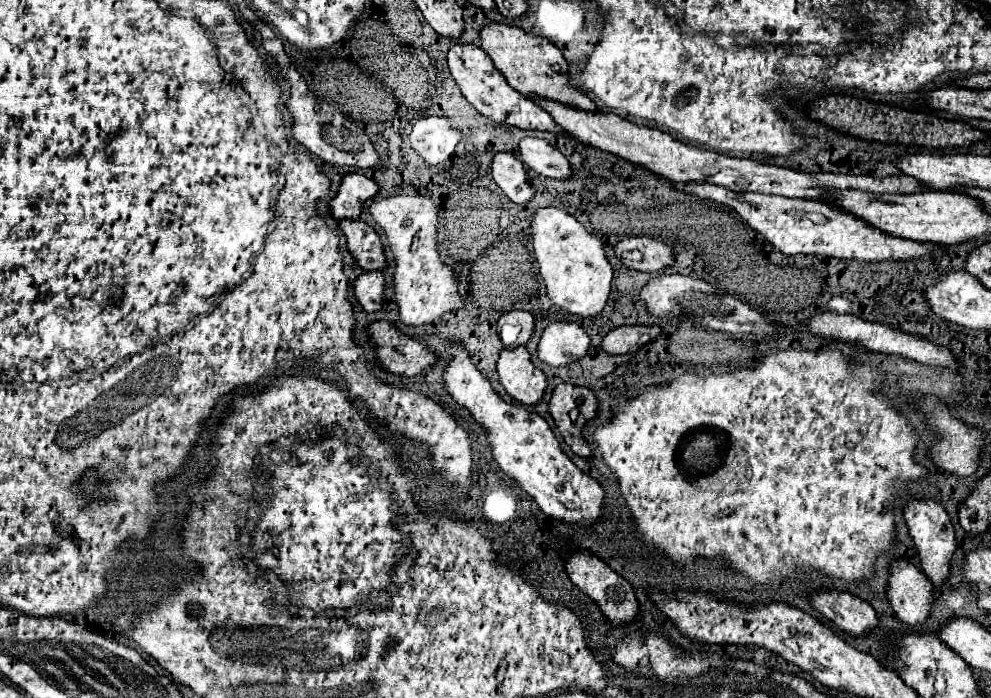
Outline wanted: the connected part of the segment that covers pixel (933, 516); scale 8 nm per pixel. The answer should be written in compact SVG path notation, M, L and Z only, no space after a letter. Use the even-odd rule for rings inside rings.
M911 497L905 507L903 507L903 517L905 523L909 527L909 535L917 547L921 565L925 575L935 583L941 585L943 579L949 575L949 561L957 549L957 541L955 541L955 529L943 509L941 503L933 501L933 499L915 499Z

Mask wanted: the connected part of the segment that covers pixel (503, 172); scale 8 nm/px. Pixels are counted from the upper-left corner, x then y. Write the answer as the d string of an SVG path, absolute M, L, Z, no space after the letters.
M497 153L491 171L495 183L505 189L513 203L527 203L535 197L537 189L529 183L523 163L513 153Z

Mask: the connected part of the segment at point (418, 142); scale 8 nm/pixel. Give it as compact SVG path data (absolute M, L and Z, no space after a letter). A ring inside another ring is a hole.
M429 115L413 125L409 135L411 147L429 165L439 165L449 159L461 141L461 131L443 115Z

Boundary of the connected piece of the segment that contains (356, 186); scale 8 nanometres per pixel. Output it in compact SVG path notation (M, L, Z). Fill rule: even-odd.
M347 173L341 189L331 201L331 213L335 219L359 219L361 203L373 199L379 193L379 183L363 173Z

